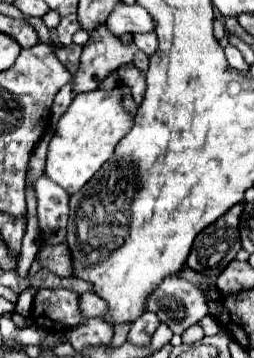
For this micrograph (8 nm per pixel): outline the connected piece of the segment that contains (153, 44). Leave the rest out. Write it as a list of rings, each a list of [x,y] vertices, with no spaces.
[[[148,31],[148,33],[136,33],[134,35],[134,43],[140,51],[144,51],[146,55],[152,55],[158,47],[158,39],[156,39],[156,33],[154,31]]]

